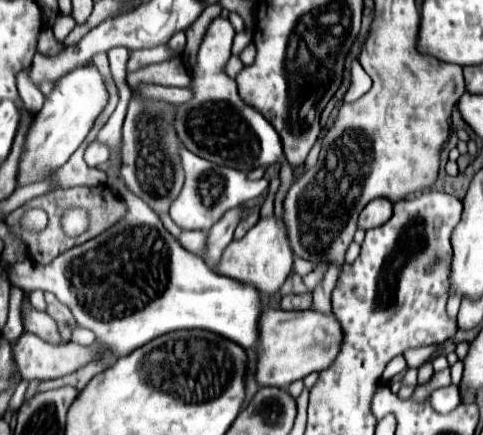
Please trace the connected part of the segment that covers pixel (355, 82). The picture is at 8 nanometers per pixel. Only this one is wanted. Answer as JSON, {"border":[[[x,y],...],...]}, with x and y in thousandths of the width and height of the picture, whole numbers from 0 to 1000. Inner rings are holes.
{"border":[[[739,136],[729,143],[725,168],[727,191],[723,209],[714,214],[714,228],[710,228],[710,232],[718,232],[718,237],[743,228],[747,218],[754,218],[768,202],[768,177],[760,172]]]}

